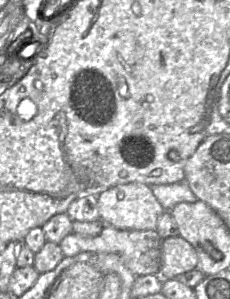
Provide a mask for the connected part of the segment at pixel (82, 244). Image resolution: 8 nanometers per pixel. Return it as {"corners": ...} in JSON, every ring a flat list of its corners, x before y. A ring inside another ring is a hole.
{"corners":[[104,225,101,233,96,237,84,237,71,232,62,239,59,245,65,257,75,256,83,252,115,254,135,276,146,276,159,275,162,240,156,230,119,230]]}

